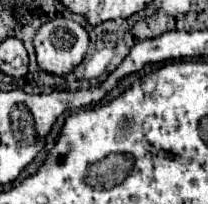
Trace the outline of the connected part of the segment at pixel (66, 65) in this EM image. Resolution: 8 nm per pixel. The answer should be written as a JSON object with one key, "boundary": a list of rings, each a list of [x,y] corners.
{"boundary":[[[61,17],[53,19],[53,23],[45,23],[45,27],[37,31],[33,45],[39,69],[61,77],[71,73],[83,61],[89,35],[79,23]]]}

